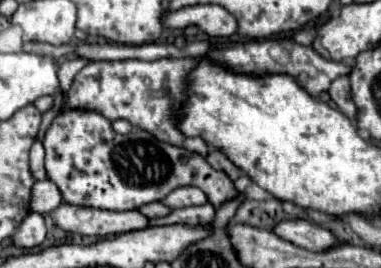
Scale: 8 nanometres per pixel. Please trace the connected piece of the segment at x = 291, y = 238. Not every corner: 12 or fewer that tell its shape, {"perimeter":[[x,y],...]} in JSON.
{"perimeter":[[283,220],[283,240],[323,252],[339,244],[329,230],[307,220]]}

